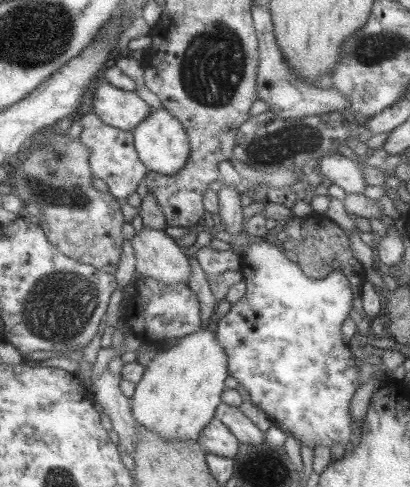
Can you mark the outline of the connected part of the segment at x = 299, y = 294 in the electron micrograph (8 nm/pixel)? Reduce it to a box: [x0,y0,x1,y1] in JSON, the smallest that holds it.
[215,238,360,449]

